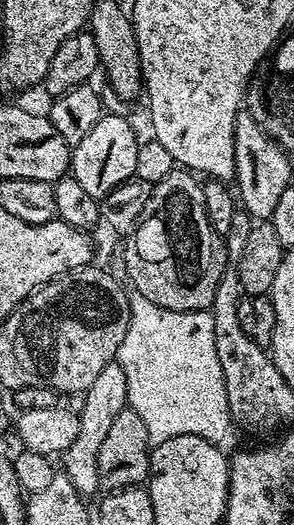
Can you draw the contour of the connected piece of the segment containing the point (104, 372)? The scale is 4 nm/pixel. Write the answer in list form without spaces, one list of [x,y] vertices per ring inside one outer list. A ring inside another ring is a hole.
[[[118,360],[109,362],[93,379],[93,383],[87,392],[82,394],[81,401],[83,406],[78,406],[77,412],[80,419],[80,433],[77,439],[62,454],[63,461],[62,472],[71,480],[73,487],[84,495],[100,492],[100,480],[98,475],[98,451],[101,443],[105,440],[105,435],[109,432],[117,415],[121,414],[123,409],[128,408],[127,403],[127,384],[125,383],[125,371],[120,367]]]

